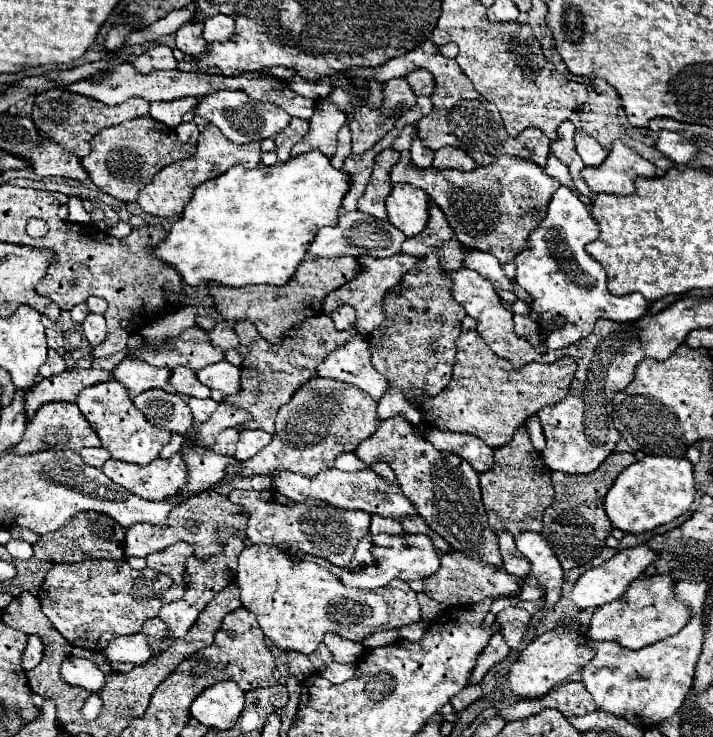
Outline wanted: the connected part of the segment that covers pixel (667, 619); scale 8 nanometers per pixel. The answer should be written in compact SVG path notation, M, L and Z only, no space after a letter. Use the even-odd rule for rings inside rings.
M669 575L637 579L621 599L599 607L591 617L589 639L615 641L627 649L641 649L679 633L689 621L689 605L675 595L675 581Z

